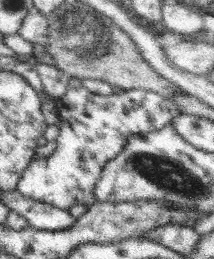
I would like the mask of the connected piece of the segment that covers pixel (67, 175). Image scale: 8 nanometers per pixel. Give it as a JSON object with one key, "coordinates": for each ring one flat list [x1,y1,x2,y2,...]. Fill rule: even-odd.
{"coordinates":[[80,79,69,80,67,94,60,100,55,100,56,112,60,119,59,137,56,151,48,157,31,159,24,169,17,184,17,191,24,196,33,198,69,210,76,205,92,206,95,203,94,189,97,180,101,178,103,168,109,160,118,156,130,135,143,135,154,130,161,130,178,116,179,108,172,100,154,91,130,89,123,94,112,93,108,96,92,93,80,83]]}

